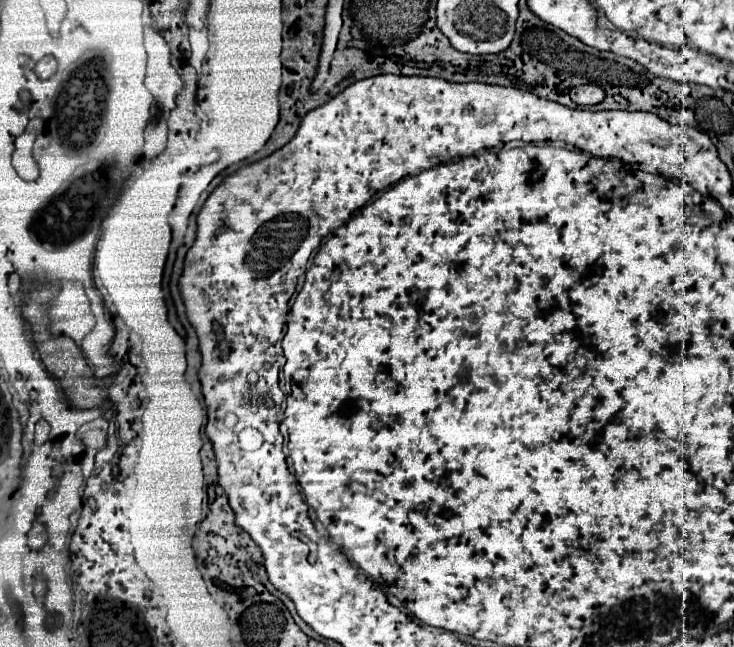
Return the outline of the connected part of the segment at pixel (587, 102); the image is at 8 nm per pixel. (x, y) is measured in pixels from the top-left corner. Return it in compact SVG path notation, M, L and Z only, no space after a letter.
M578 85L578 87L570 89L570 99L576 105L590 107L590 105L596 105L604 99L604 91L598 85Z

